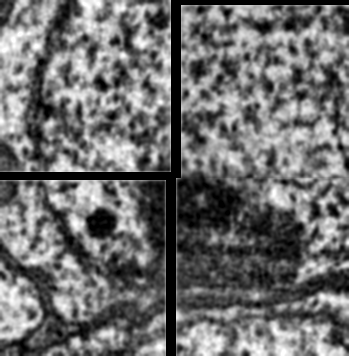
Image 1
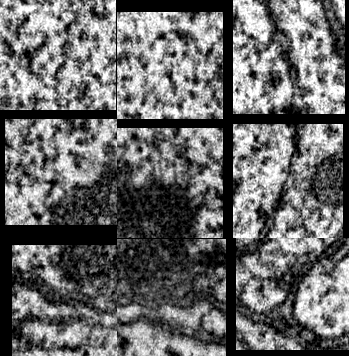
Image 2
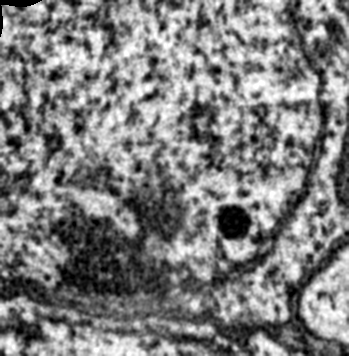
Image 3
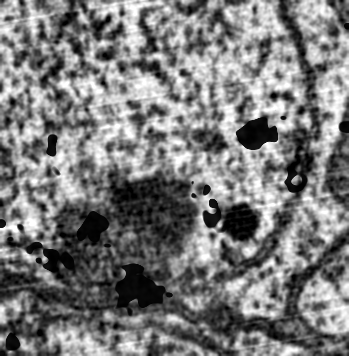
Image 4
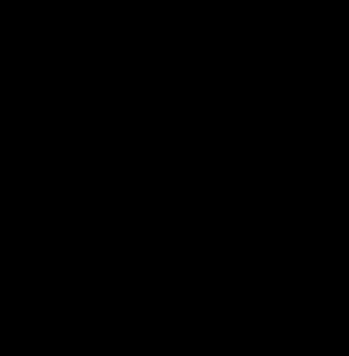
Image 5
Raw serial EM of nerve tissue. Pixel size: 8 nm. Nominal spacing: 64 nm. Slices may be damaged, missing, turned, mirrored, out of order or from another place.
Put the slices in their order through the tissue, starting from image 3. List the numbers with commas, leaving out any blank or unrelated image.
3, 4, 1, 2

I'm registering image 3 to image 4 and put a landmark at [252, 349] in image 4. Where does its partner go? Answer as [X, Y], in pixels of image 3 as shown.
[253, 350]

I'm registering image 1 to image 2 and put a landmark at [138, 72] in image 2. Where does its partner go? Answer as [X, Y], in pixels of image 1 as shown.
[208, 62]

